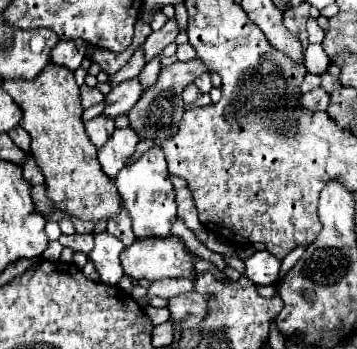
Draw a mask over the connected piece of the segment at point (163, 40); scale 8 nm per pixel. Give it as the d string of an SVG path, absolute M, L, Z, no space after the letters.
M168 20L162 30L152 32L152 34L146 38L146 42L142 44L142 54L144 54L146 62L150 62L152 58L160 56L162 50L164 50L170 42L174 42L174 38L178 36L178 32L180 32L180 30L178 30L176 20Z

